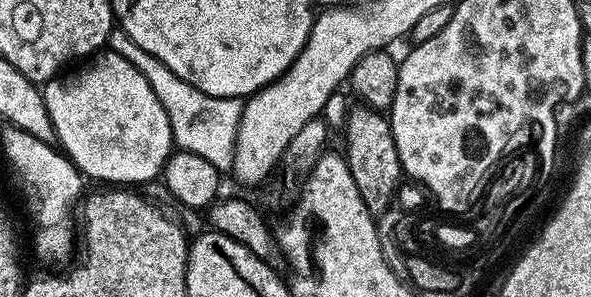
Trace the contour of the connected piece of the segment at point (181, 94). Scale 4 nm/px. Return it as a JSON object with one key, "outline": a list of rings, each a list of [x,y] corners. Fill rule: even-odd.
{"outline":[[[115,27],[110,32],[109,48],[119,53],[144,79],[148,79],[148,87],[156,91],[156,99],[160,99],[160,107],[168,115],[168,123],[172,127],[175,146],[184,152],[191,152],[193,155],[200,155],[212,163],[219,171],[230,171],[234,168],[234,148],[236,137],[242,118],[243,102],[236,97],[217,97],[200,91],[192,83],[180,79],[176,71],[172,71],[163,61],[156,59],[136,39],[128,36],[120,27]]]}

